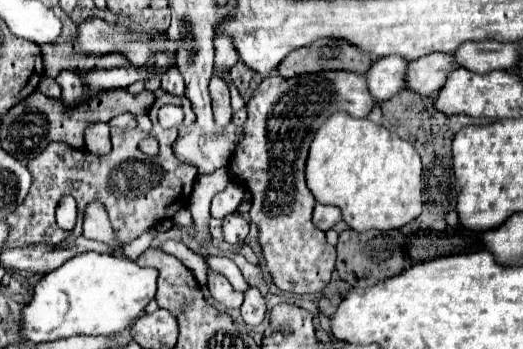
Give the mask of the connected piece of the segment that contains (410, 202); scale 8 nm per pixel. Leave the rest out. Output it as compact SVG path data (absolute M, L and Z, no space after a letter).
M334 113L318 131L306 161L308 189L322 205L336 205L350 229L390 231L422 213L422 161L414 147L370 119Z

